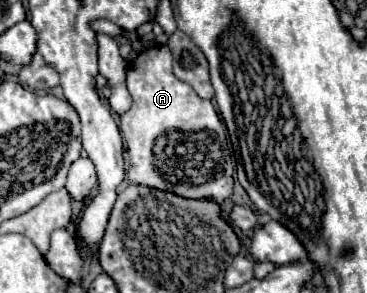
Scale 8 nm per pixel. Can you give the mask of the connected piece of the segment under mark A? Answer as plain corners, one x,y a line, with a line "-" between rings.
157,44
143,50
137,60
129,64
127,88
133,96
133,106
119,118
119,130
127,140
127,154
131,164
127,172
129,182
147,188
157,188
169,194
179,194
181,198
211,198
213,202
223,204
233,192
235,174
227,146
227,128
215,112
211,100
199,98
189,84
175,78
173,56
165,44

